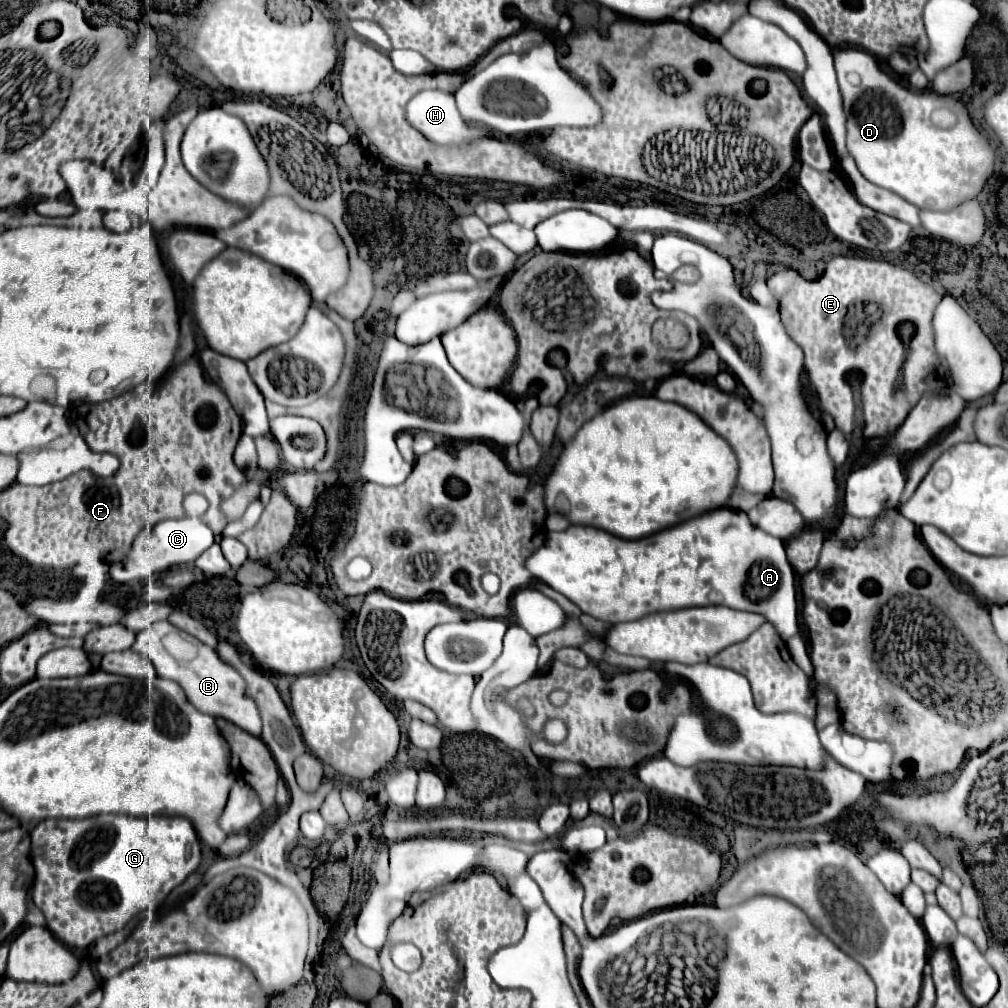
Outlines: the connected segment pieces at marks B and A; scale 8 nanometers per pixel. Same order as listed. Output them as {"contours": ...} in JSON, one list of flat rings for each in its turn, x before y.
{"contours":[[[158,621,156,625,152,625,136,635,136,643,132,645,132,651,140,653,142,657,148,657,154,663,158,677,176,681,184,689,186,697,196,705,196,709,200,709,202,713,210,713,212,717,228,719,258,737,262,731,262,721,260,721,254,701,250,697,246,697,246,685,244,685,242,677,238,677,238,673,234,673,234,669,230,669,224,661,220,661,220,657,216,655,214,649,210,649,208,645,202,645,200,641,196,641,192,637,188,637,184,641,178,639,182,643,180,645,182,649,172,651,170,647,164,645,168,635,182,637,182,633,174,625,170,625,168,621]],[[722,507,706,511,698,517,636,541,626,541,592,527,570,525,566,531,550,533,546,543,526,559,526,569,534,579,550,585,554,591,576,603,582,613,612,625,634,621,654,611,728,605,738,611,750,611,766,617,766,621,776,627,782,641,790,641,798,633,794,571,786,559,784,543,778,537,754,527,746,513,738,509]]]}

